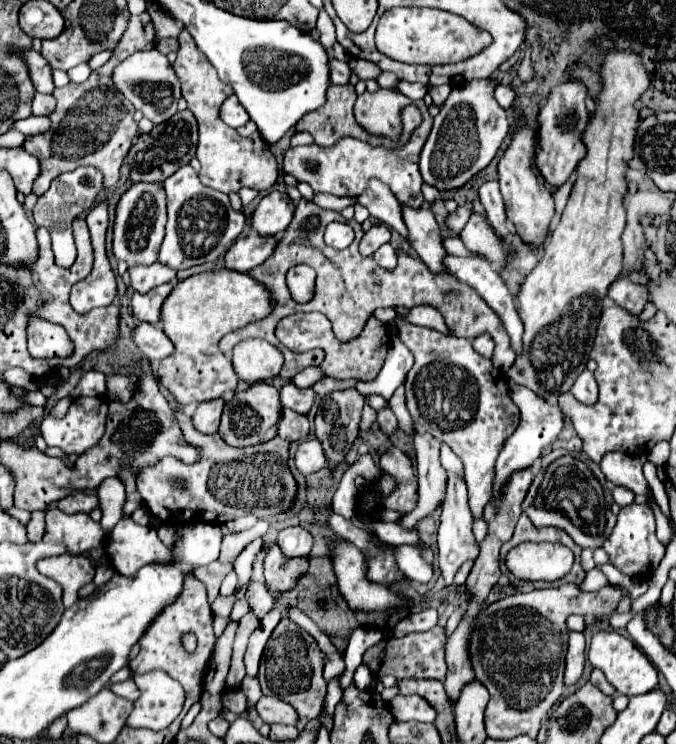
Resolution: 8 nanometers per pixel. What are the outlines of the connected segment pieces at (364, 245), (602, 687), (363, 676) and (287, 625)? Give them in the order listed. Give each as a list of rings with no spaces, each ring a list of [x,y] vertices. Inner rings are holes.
[[[376,224],[376,226],[372,226],[366,234],[364,234],[364,238],[362,238],[362,242],[360,242],[360,252],[362,252],[362,256],[372,256],[382,244],[386,244],[390,240],[390,230],[388,230],[388,226],[384,226],[384,224]]]
[[[592,670],[592,678],[590,678],[590,682],[600,690],[600,692],[604,692],[604,694],[608,694],[608,696],[614,696],[616,692],[614,692],[614,686],[606,680],[606,676],[600,672],[600,670]]]
[[[360,664],[358,670],[356,670],[356,674],[354,674],[354,684],[356,684],[358,688],[362,688],[362,690],[368,690],[368,688],[370,688],[370,682],[372,682],[372,672],[370,672],[370,668],[368,668],[366,664]]]
[[[284,616],[278,622],[278,626],[274,628],[274,632],[264,648],[264,656],[262,656],[260,672],[258,672],[262,692],[272,694],[272,696],[292,704],[300,714],[300,728],[306,722],[318,718],[322,712],[322,702],[326,696],[326,680],[322,676],[324,660],[326,660],[326,656],[320,650],[320,646],[316,644],[316,640],[296,622],[292,622],[288,616]]]

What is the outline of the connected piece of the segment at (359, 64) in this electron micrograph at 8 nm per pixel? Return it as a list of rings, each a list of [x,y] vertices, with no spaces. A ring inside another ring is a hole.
[[[350,58],[348,66],[352,68],[352,72],[358,74],[360,80],[370,80],[376,78],[380,74],[380,68],[376,64],[372,64],[370,60],[360,60],[360,58]]]

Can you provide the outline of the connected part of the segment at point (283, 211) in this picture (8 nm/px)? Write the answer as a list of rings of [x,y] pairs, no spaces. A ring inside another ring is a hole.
[[[272,190],[266,194],[252,214],[252,228],[260,236],[282,234],[294,216],[294,202],[288,194]]]

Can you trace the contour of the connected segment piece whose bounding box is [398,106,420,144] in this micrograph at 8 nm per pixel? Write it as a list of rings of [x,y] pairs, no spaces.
[[[406,106],[402,110],[402,134],[398,138],[398,144],[404,144],[408,140],[410,130],[418,124],[420,124],[420,110],[416,106]]]

